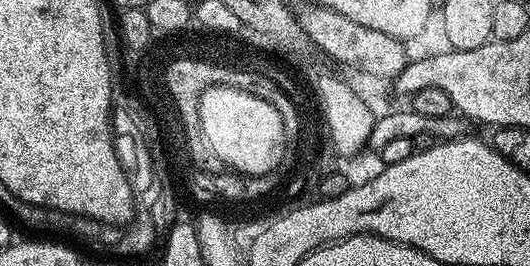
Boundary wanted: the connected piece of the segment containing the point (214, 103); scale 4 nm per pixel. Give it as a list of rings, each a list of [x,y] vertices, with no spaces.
[[[209,86],[199,98],[199,124],[202,127],[202,139],[206,142],[206,149],[219,163],[223,162],[231,171],[237,170],[271,170],[279,165],[276,158],[282,154],[282,134],[285,124],[266,100],[260,100],[258,96],[252,96],[248,92],[240,92],[231,86]]]

